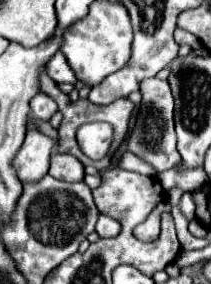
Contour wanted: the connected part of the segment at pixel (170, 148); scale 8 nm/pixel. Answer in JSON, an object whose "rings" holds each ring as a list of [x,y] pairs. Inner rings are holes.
{"rings":[[[156,77],[146,79],[140,83],[142,101],[136,107],[134,123],[130,125],[130,131],[124,139],[130,153],[138,155],[142,161],[146,161],[156,173],[172,169],[174,165],[182,163],[180,153],[176,151],[176,133],[172,125],[172,113],[174,113],[174,99],[168,87],[168,81],[158,81]]]}

